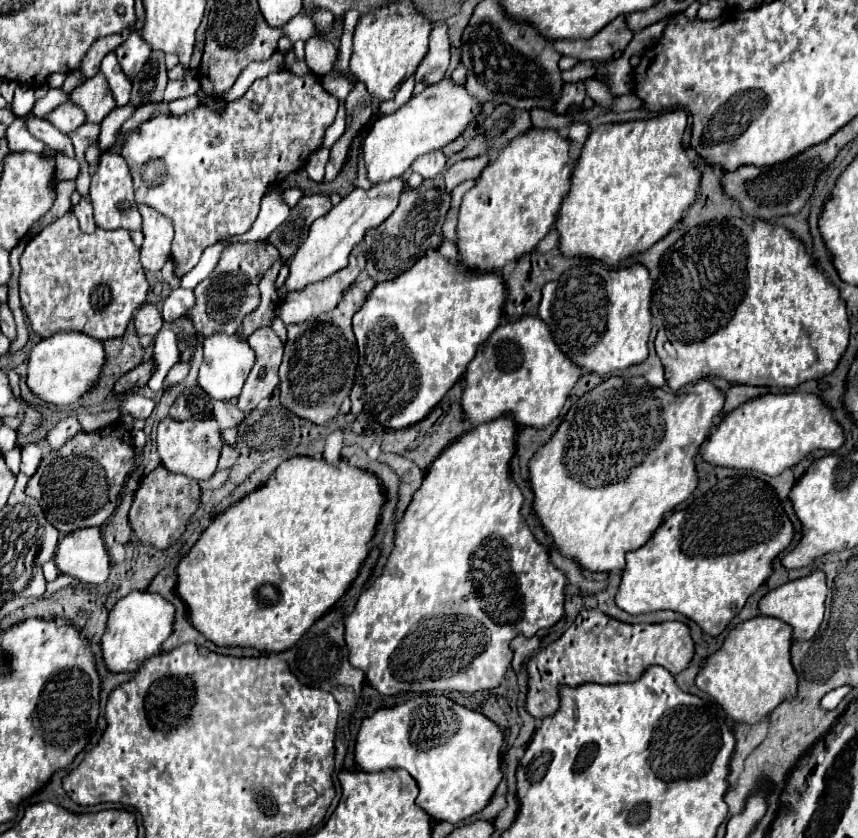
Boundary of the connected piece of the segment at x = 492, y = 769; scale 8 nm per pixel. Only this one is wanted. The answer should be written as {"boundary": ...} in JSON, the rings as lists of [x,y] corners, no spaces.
{"boundary":[[[416,696],[400,706],[382,708],[362,722],[356,738],[356,762],[364,772],[406,768],[406,772],[416,780],[420,788],[416,804],[436,822],[460,822],[484,810],[494,796],[502,780],[502,746],[504,732],[484,714],[468,710],[466,706],[456,704],[446,696]]]}

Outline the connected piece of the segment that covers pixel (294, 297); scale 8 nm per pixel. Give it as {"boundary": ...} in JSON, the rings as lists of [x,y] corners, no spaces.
{"boundary":[[[364,242],[358,244],[352,254],[350,254],[350,262],[346,268],[338,270],[336,274],[320,280],[320,282],[314,282],[314,284],[308,284],[304,290],[300,290],[300,294],[290,294],[284,298],[284,302],[280,304],[280,318],[282,322],[288,326],[288,324],[300,324],[304,320],[310,320],[310,318],[316,318],[316,316],[322,316],[326,312],[332,312],[336,308],[336,304],[340,302],[342,294],[354,284],[354,280],[358,278],[358,274],[364,270],[366,266],[366,252],[364,252]]]}

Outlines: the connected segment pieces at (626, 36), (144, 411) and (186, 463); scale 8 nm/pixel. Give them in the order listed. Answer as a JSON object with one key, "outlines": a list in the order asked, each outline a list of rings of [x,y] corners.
{"outlines":[[[[624,16],[606,24],[588,40],[548,40],[562,56],[576,60],[608,60],[616,50],[624,50],[632,42],[632,34],[624,28]]],[[[126,392],[122,398],[124,398],[124,400],[120,402],[122,414],[132,414],[132,416],[138,418],[138,420],[146,420],[146,418],[152,414],[154,406],[156,406],[156,402],[154,402],[152,398],[136,396],[136,394],[130,394],[130,392]]],[[[164,418],[158,424],[156,448],[158,448],[158,456],[162,460],[162,466],[176,472],[176,474],[184,474],[188,478],[194,478],[198,482],[212,478],[212,474],[218,468],[222,446],[224,446],[224,438],[220,434],[220,426],[218,426],[216,418],[186,420],[186,422]]]]}

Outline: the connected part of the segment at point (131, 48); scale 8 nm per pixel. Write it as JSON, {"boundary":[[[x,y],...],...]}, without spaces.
{"boundary":[[[134,30],[128,40],[124,44],[120,44],[120,48],[116,48],[116,56],[118,62],[124,70],[124,74],[128,76],[128,80],[134,80],[136,74],[142,70],[142,66],[148,62],[148,44],[144,44],[144,40],[140,40],[138,30]]]}

